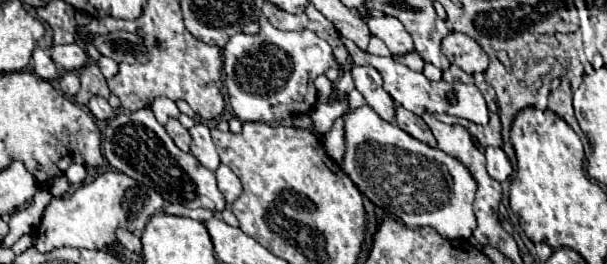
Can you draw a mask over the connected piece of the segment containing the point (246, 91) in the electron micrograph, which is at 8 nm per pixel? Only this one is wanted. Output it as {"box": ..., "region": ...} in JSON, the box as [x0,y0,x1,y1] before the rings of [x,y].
{"box":[223,18,341,122],"region":[[[259,18],[257,34],[235,34],[223,48],[225,84],[235,116],[241,122],[285,122],[295,114],[309,114],[317,102],[313,80],[329,68],[341,68],[333,58],[331,46],[311,30],[283,32]]]}

